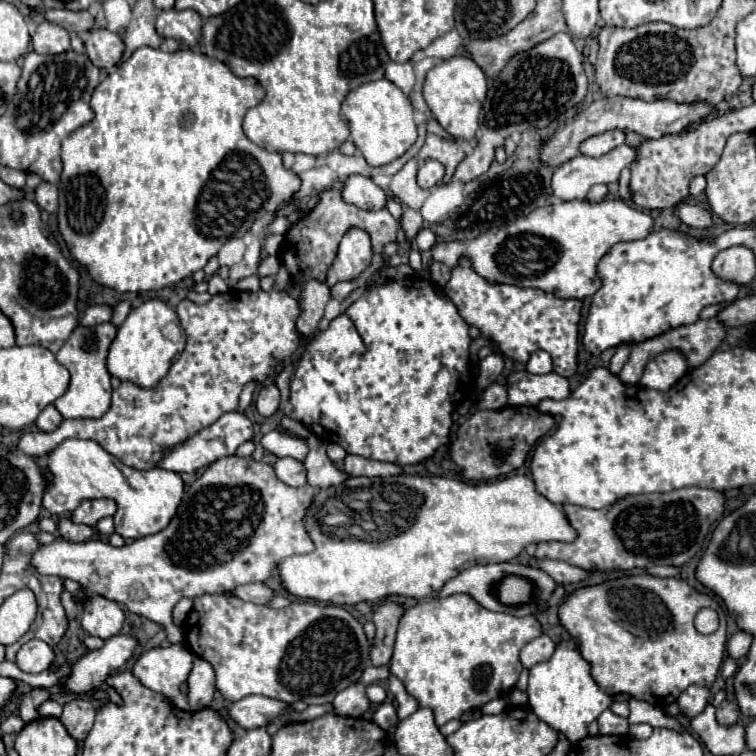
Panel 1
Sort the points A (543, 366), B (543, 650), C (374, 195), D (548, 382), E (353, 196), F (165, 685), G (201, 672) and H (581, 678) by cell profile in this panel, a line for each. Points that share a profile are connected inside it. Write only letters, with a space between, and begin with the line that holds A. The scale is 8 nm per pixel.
A
B
C E
D
F
G
H

